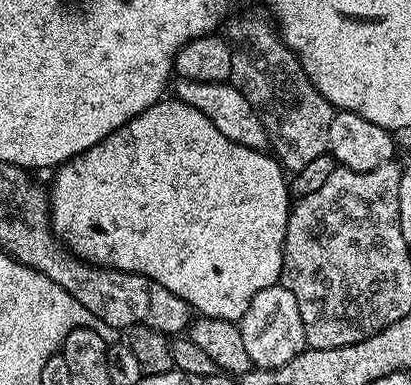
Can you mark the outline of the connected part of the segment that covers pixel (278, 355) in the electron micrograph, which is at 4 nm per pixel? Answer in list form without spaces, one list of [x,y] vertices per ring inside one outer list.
[[[281,283],[265,287],[265,291],[257,291],[237,324],[241,340],[245,342],[245,351],[249,351],[252,366],[257,369],[281,367],[281,363],[289,363],[289,359],[303,352],[307,345],[301,311],[297,311],[297,299],[293,299],[293,295],[289,295]]]

